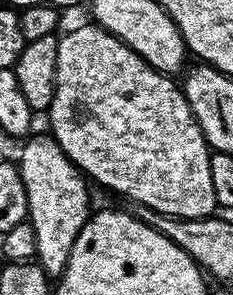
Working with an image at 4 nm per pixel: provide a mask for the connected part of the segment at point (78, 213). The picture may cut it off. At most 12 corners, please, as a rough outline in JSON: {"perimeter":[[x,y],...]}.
{"perimeter":[[51,134],[18,166],[36,259],[66,269],[90,218],[89,184]]}

